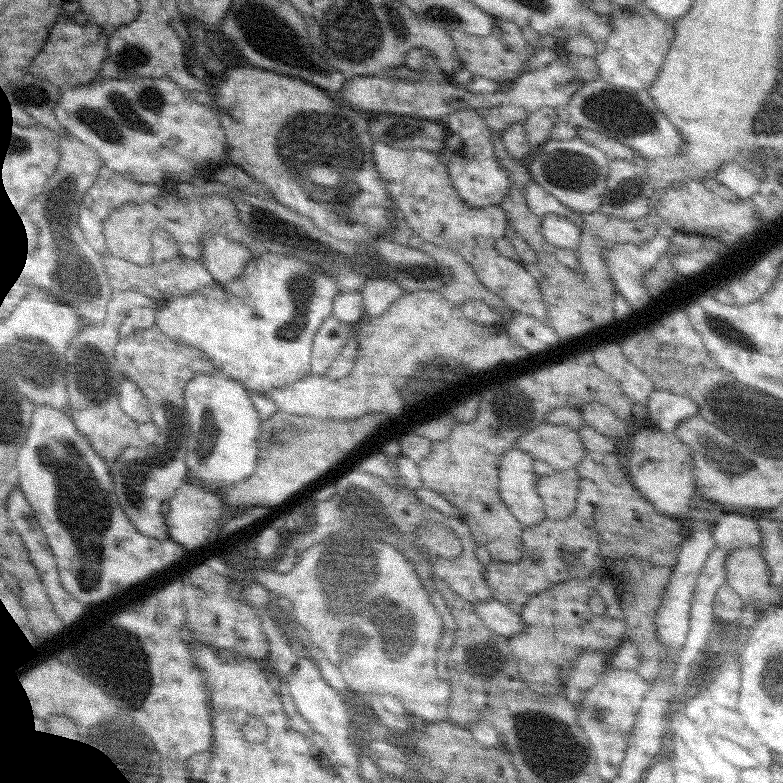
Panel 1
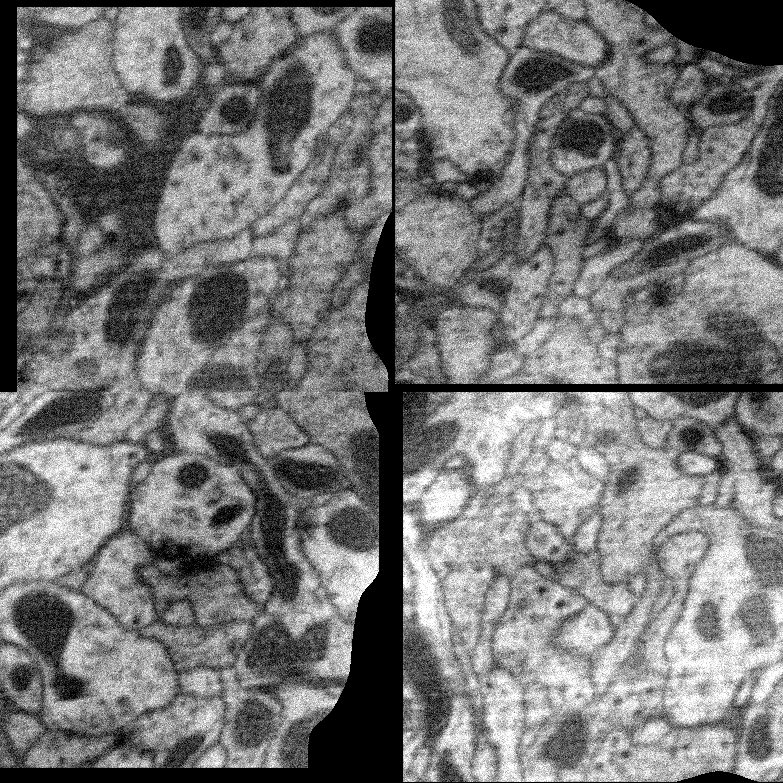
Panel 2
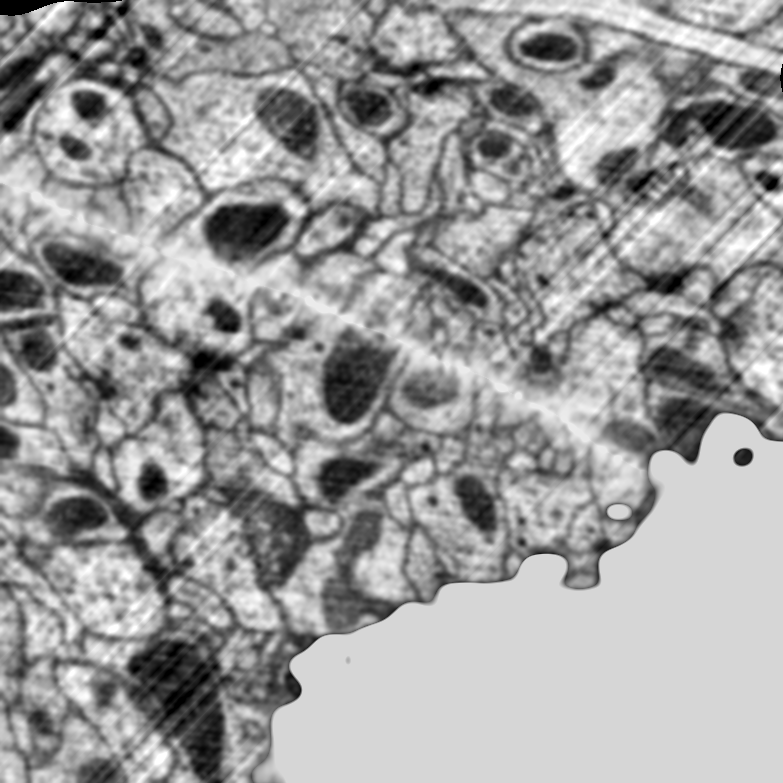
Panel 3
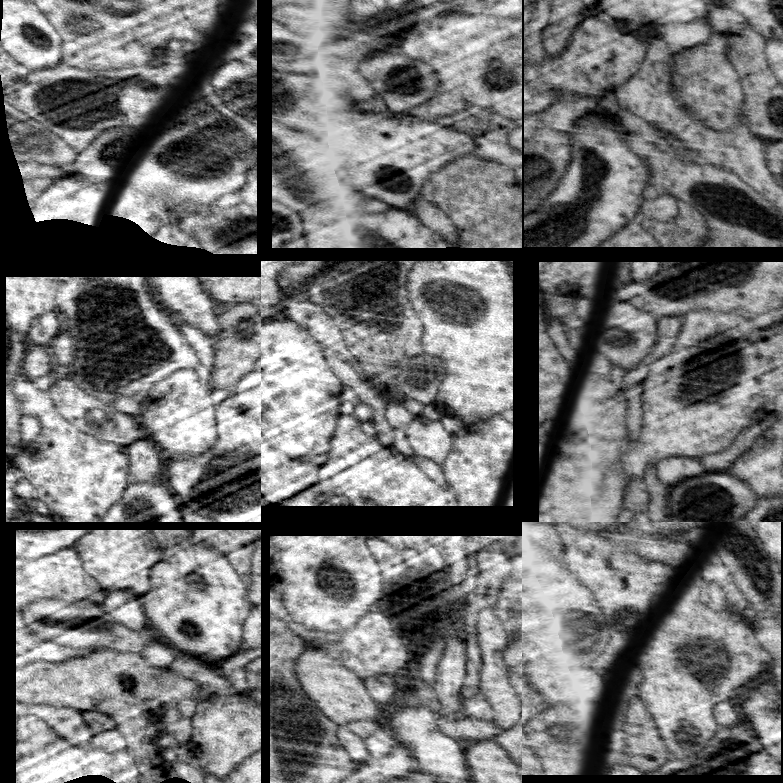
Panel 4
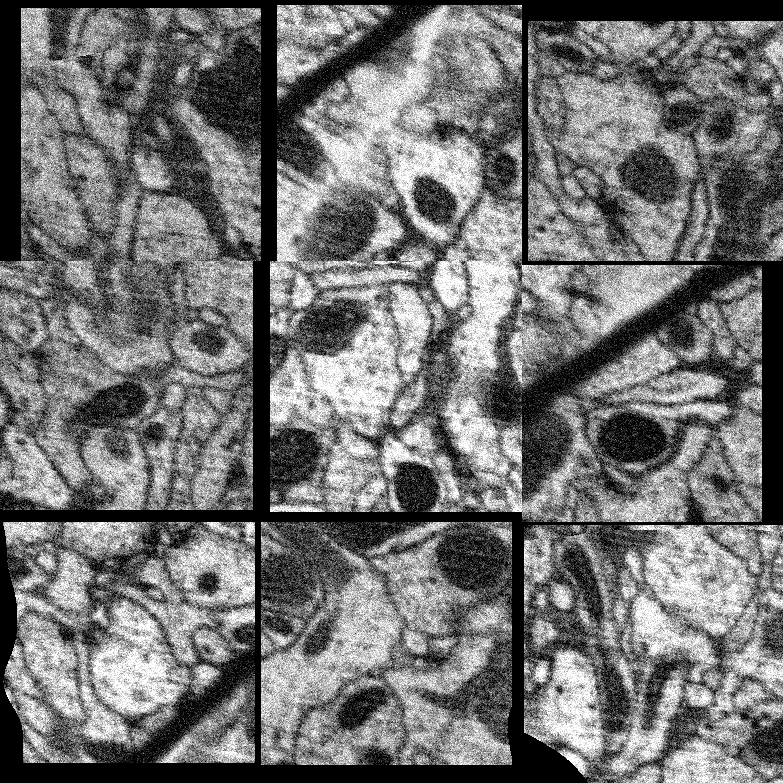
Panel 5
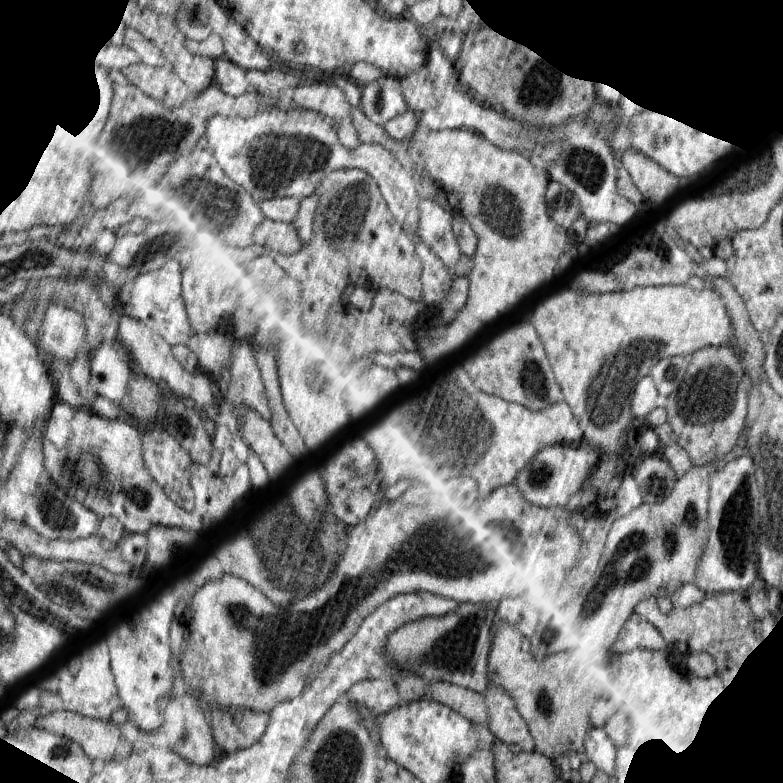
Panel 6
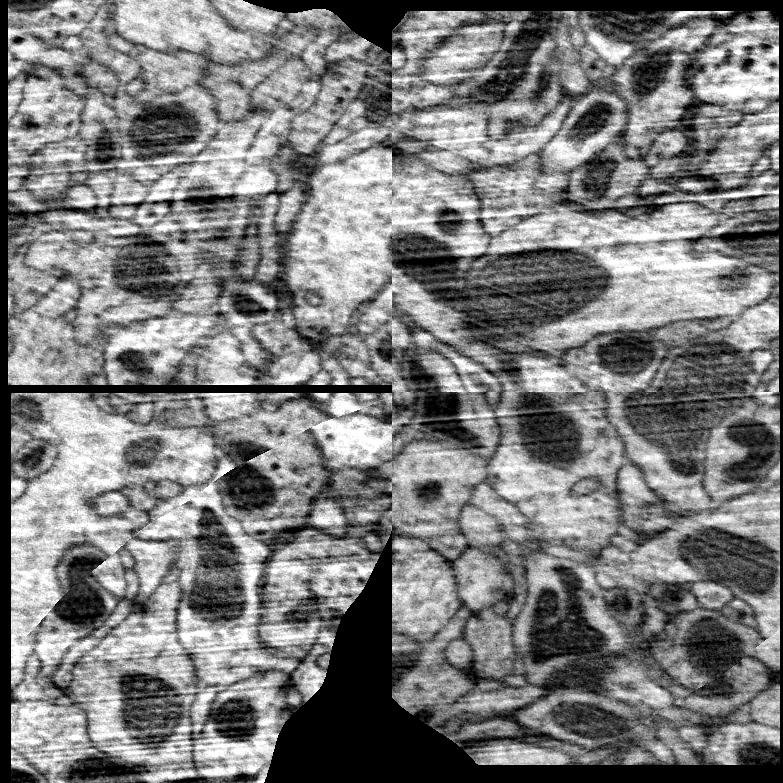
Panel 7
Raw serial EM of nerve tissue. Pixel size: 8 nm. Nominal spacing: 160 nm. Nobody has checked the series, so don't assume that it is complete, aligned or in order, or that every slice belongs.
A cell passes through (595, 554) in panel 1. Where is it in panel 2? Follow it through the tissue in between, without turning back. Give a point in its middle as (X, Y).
(556, 559)

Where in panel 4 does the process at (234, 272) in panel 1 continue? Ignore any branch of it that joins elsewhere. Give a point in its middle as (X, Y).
(118, 553)

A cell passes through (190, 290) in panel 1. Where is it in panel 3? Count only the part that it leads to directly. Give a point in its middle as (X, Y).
(83, 269)

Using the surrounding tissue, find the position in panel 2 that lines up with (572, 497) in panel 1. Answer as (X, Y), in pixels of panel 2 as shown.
(545, 507)

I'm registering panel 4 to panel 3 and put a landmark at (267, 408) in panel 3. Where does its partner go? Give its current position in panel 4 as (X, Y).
(536, 54)

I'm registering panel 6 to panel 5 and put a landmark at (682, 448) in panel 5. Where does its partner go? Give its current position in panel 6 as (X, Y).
(557, 436)

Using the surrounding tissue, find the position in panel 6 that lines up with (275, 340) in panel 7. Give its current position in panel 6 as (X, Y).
(407, 88)

